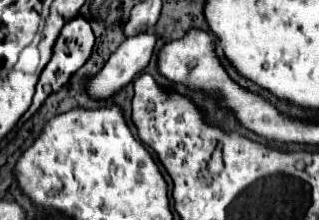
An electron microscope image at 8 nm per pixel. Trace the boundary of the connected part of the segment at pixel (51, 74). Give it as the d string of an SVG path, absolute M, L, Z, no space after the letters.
M83 16L71 18L63 26L55 42L53 56L41 72L37 90L49 90L49 94L59 92L59 88L69 80L69 76L87 62L93 50L93 42L95 36L89 22Z

